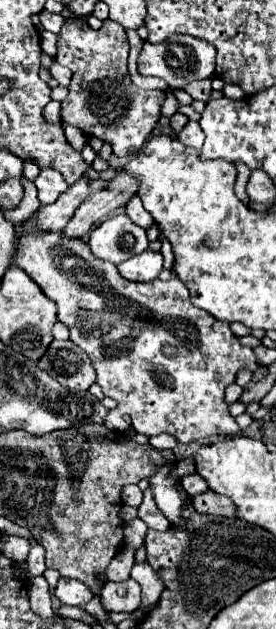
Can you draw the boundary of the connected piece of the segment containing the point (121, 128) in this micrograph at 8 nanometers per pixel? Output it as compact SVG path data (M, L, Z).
M74 16L68 18L66 24L60 30L60 40L58 40L58 54L56 62L72 70L72 82L68 86L68 96L62 102L62 120L64 124L72 124L80 128L88 136L96 136L104 142L112 144L112 150L116 156L128 156L128 154L138 154L142 146L148 142L152 130L156 128L160 120L160 106L166 100L166 94L162 90L142 90L132 84L130 74L128 74L128 40L126 32L120 24L114 24L112 20L104 20L102 28L94 30L86 22L86 18Z

